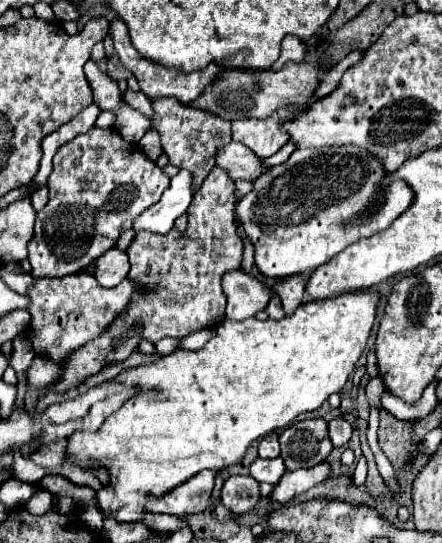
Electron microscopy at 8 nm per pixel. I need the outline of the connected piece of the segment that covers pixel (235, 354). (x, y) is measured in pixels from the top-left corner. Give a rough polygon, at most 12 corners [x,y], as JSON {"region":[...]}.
{"region":[[376,290],[222,320],[132,370],[98,432],[98,504],[138,522],[200,470],[338,394]]}

